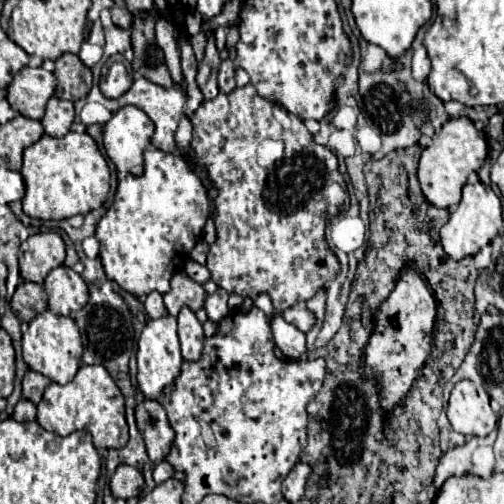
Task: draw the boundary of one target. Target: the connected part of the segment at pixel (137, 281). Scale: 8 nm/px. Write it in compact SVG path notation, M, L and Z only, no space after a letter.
M146 148L144 174L128 174L118 182L114 204L96 226L106 278L136 298L150 292L166 294L170 278L184 268L194 244L202 238L208 208L206 188L182 156Z

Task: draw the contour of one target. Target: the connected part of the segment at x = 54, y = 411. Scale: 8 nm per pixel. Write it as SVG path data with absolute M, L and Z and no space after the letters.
M80 366L74 380L60 386L52 382L38 404L38 424L60 436L68 436L76 430L86 430L94 438L96 448L124 448L128 442L128 424L124 420L124 396L114 384L106 368Z

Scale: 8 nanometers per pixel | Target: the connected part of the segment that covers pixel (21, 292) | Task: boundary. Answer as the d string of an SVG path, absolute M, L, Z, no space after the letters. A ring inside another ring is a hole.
M22 282L22 284L18 284L18 288L10 300L10 306L22 322L30 322L34 316L38 316L40 312L46 310L46 292L40 284Z

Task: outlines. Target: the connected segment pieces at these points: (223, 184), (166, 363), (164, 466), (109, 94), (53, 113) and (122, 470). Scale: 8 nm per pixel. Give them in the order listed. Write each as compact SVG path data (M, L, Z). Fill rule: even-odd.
M252 84L244 88L236 88L230 94L218 94L212 100L204 100L192 116L192 148L196 156L202 160L208 178L218 188L216 198L216 242L210 246L210 254L206 260L208 270L212 272L212 280L224 288L228 294L240 294L248 298L256 298L260 292L272 296L276 310L286 310L296 302L306 302L312 298L328 280L332 282L340 264L334 252L328 248L324 240L326 222L344 212L348 208L348 192L342 174L338 172L336 156L326 148L312 140L312 134L306 130L304 122L274 104L272 100L264 100L256 94ZM280 118L288 118L284 124ZM264 140L284 140L284 156L276 160L272 168L262 168L258 164L258 146ZM330 184L330 210L328 206L318 206L318 190Z
M162 316L158 320L150 320L140 334L138 340L138 386L148 400L160 400L164 396L164 388L172 386L178 378L182 356L180 356L180 342L176 334L176 318Z
M162 460L156 468L154 468L154 480L160 484L160 482L164 482L164 480L168 480L168 478L172 478L172 474L174 474L174 468L166 462L166 460Z
M116 54L108 58L108 62L102 66L102 76L100 76L100 90L106 98L120 98L128 88L132 80L128 76L126 68L126 58L122 54Z
M50 98L46 106L46 116L42 118L44 132L48 136L64 136L70 132L70 126L74 122L74 102Z
M122 464L116 468L112 480L110 480L110 490L114 498L132 498L138 496L144 490L144 478L142 474L128 464Z

